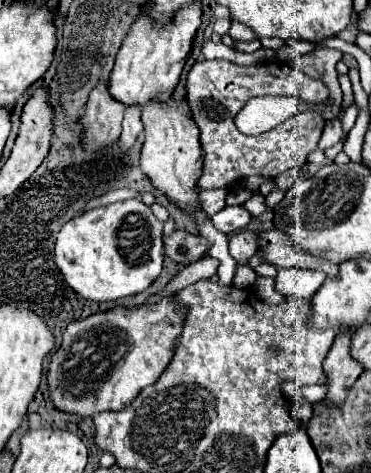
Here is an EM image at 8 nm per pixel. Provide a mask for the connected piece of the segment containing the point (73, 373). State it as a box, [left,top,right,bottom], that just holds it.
[48,298,182,418]

